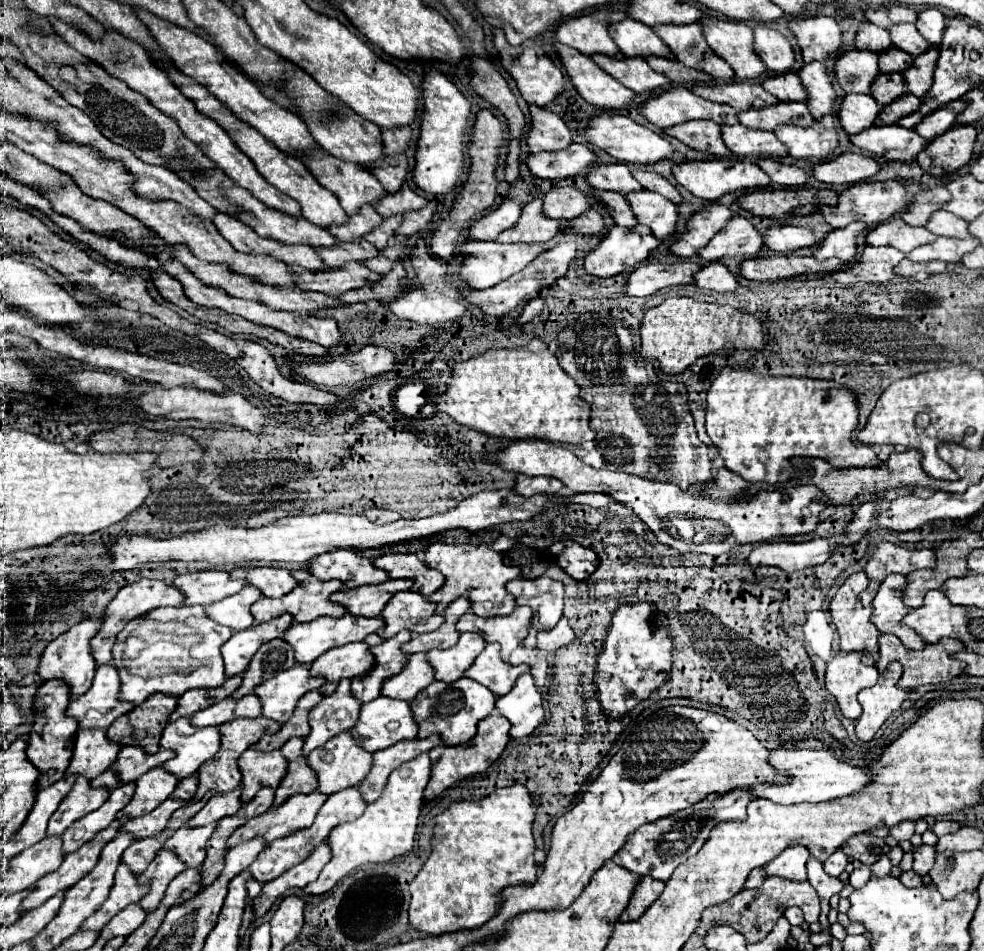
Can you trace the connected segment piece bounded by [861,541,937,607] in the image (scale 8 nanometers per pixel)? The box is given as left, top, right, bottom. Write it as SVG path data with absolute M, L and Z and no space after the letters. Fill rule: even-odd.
M877 543L875 553L871 555L865 573L869 577L869 587L861 593L861 603L871 605L873 597L879 591L879 585L889 573L909 575L917 569L933 569L935 567L935 551L933 549L905 549L893 543Z

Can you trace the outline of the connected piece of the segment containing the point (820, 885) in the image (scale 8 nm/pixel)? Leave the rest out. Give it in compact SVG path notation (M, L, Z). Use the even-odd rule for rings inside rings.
M815 857L809 859L807 863L807 881L813 885L813 889L817 891L819 899L821 899L821 915L819 915L819 923L821 925L829 925L827 923L827 913L829 913L829 899L833 895L837 895L843 889L843 883L837 877L831 877L823 871L823 863L815 861Z

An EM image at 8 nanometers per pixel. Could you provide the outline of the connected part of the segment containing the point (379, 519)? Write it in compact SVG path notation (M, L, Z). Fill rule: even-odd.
M369 509L369 511L365 511L365 515L367 515L369 521L373 521L373 523L377 523L377 525L393 523L393 521L399 519L399 513L387 511L387 509Z

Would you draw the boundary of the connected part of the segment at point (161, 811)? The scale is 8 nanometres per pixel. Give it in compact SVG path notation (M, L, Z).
M167 799L167 801L163 801L163 805L159 805L159 807L153 809L151 813L147 813L147 815L143 815L143 817L129 819L129 821L125 823L123 831L127 831L127 833L129 833L131 837L135 837L137 841L139 841L139 839L147 839L147 837L155 837L155 835L159 835L159 833L165 829L171 813L177 811L179 807L183 807L185 803L187 803L187 801L181 801L181 799Z

